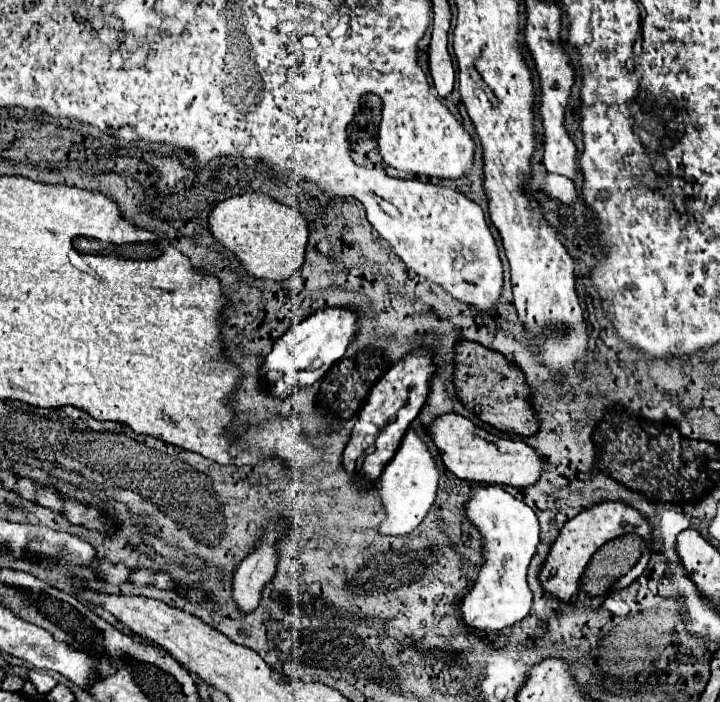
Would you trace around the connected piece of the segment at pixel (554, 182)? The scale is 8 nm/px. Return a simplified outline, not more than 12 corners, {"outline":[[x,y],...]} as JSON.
{"outline":[[545,174],[541,192],[571,204],[577,198],[567,176]]}

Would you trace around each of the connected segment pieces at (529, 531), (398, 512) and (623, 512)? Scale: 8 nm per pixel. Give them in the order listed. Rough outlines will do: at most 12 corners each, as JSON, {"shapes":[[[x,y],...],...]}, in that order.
{"shapes":[[[497,484],[463,504],[483,536],[463,622],[495,632],[523,620],[535,512]],[[407,430],[379,478],[383,536],[413,532],[435,502],[439,472]],[[601,502],[563,524],[541,570],[567,604],[605,542],[652,526],[621,502]]]}

